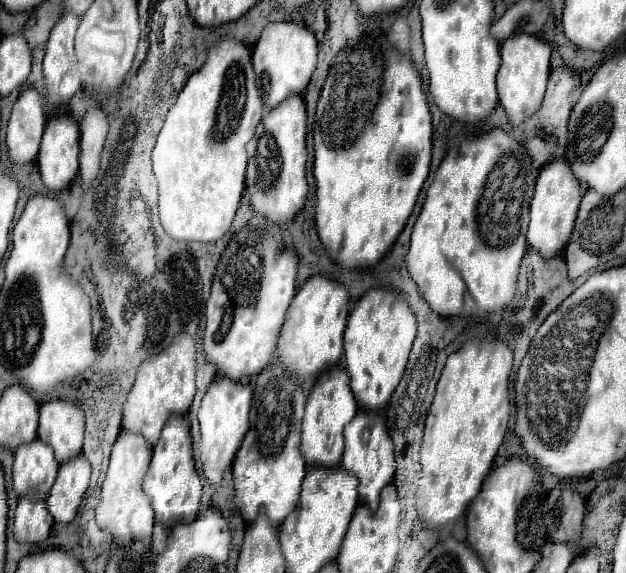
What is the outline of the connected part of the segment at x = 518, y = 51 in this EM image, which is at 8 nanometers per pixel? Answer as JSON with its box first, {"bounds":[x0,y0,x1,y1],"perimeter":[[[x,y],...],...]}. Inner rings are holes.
{"bounds":[497,34,551,126],"perimeter":[[[513,34],[501,44],[503,62],[497,72],[497,92],[499,92],[499,104],[505,108],[513,126],[521,124],[539,110],[549,78],[549,58],[551,58],[551,48],[539,38],[529,34]]]}

